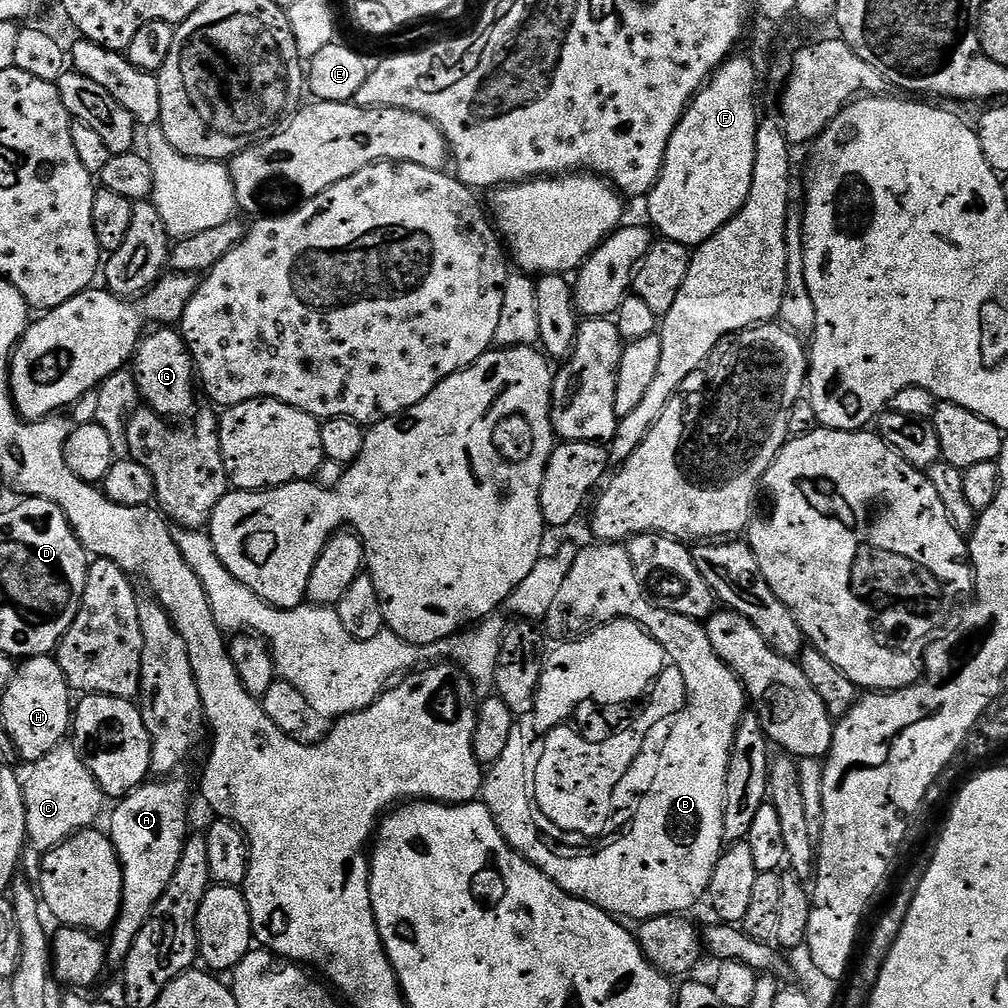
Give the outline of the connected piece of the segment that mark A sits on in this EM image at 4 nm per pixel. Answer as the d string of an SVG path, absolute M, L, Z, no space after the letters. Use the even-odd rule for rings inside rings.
M160 778L157 784L145 782L133 792L128 793L119 801L120 804L112 812L112 829L110 835L112 845L120 856L120 869L122 870L122 902L120 913L115 926L110 930L106 940L108 949L108 964L114 966L123 965L124 959L130 954L130 946L134 946L134 938L146 926L158 898L170 886L170 878L174 878L174 870L180 861L180 855L184 849L184 841L189 835L188 829L188 784L184 780L172 780L176 778Z

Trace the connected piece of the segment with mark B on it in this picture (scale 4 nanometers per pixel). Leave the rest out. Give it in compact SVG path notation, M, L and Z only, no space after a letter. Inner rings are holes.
M592 542L589 548L582 549L577 556L576 548L572 544L560 544L552 553L550 552L541 555L534 570L526 574L525 580L518 582L518 586L508 599L507 611L512 611L513 617L523 618L529 622L540 622L548 612L547 635L562 636L558 638L584 634L589 631L590 626L608 624L612 620L632 620L640 624L664 647L667 659L677 666L675 670L666 672L658 682L658 685L662 686L658 698L664 698L664 710L670 712L672 706L672 710L678 714L677 737L674 738L674 746L669 746L668 752L664 752L664 763L660 764L660 774L656 776L656 788L652 788L652 796L648 796L648 800L644 800L644 808L640 808L640 820L636 820L636 833L628 836L624 844L616 844L616 848L608 848L608 852L600 853L599 856L587 857L583 861L553 855L549 841L533 832L531 823L535 816L530 791L534 787L530 776L532 756L515 743L506 746L506 754L502 754L502 758L498 758L498 762L487 769L482 788L486 796L488 792L486 797L488 809L510 847L525 856L534 866L538 866L559 888L566 890L571 896L582 898L617 918L633 916L636 922L643 922L655 916L687 913L689 911L687 908L692 908L699 900L705 899L714 874L714 866L718 866L720 853L726 847L724 839L726 774L736 731L746 711L744 685L741 684L739 676L728 667L728 663L718 658L708 637L708 629L701 621L686 618L682 614L674 614L659 603L651 599L648 601L644 597L645 585L640 583L640 576L634 574L630 554L623 543Z

